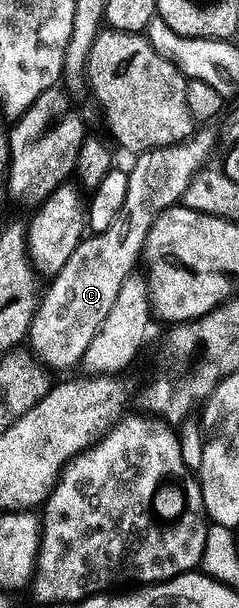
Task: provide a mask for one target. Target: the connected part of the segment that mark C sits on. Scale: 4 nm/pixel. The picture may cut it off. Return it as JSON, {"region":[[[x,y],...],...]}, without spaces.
{"region":[[[212,127],[201,128],[192,138],[177,146],[170,146],[158,150],[139,154],[135,158],[133,169],[129,170],[128,194],[124,199],[124,208],[121,209],[119,217],[112,223],[112,228],[104,234],[93,234],[85,238],[74,251],[64,269],[59,275],[51,280],[50,289],[43,294],[38,306],[37,316],[30,327],[28,343],[35,358],[50,371],[62,371],[74,366],[78,367],[84,360],[96,333],[108,319],[112,308],[116,305],[116,298],[120,295],[124,281],[130,275],[137,272],[137,265],[141,264],[146,250],[147,237],[154,227],[162,212],[181,204],[188,187],[197,174],[211,162],[210,157],[214,153],[216,145],[219,146],[219,132]]]}

